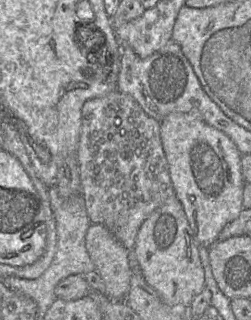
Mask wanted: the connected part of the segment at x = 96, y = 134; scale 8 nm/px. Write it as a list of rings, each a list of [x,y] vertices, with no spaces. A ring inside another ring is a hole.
[[[119,90],[87,100],[82,107],[81,121],[76,156],[88,218],[92,224],[105,226],[129,251],[134,247],[142,223],[174,195],[160,137],[160,122],[147,115],[133,97]]]

